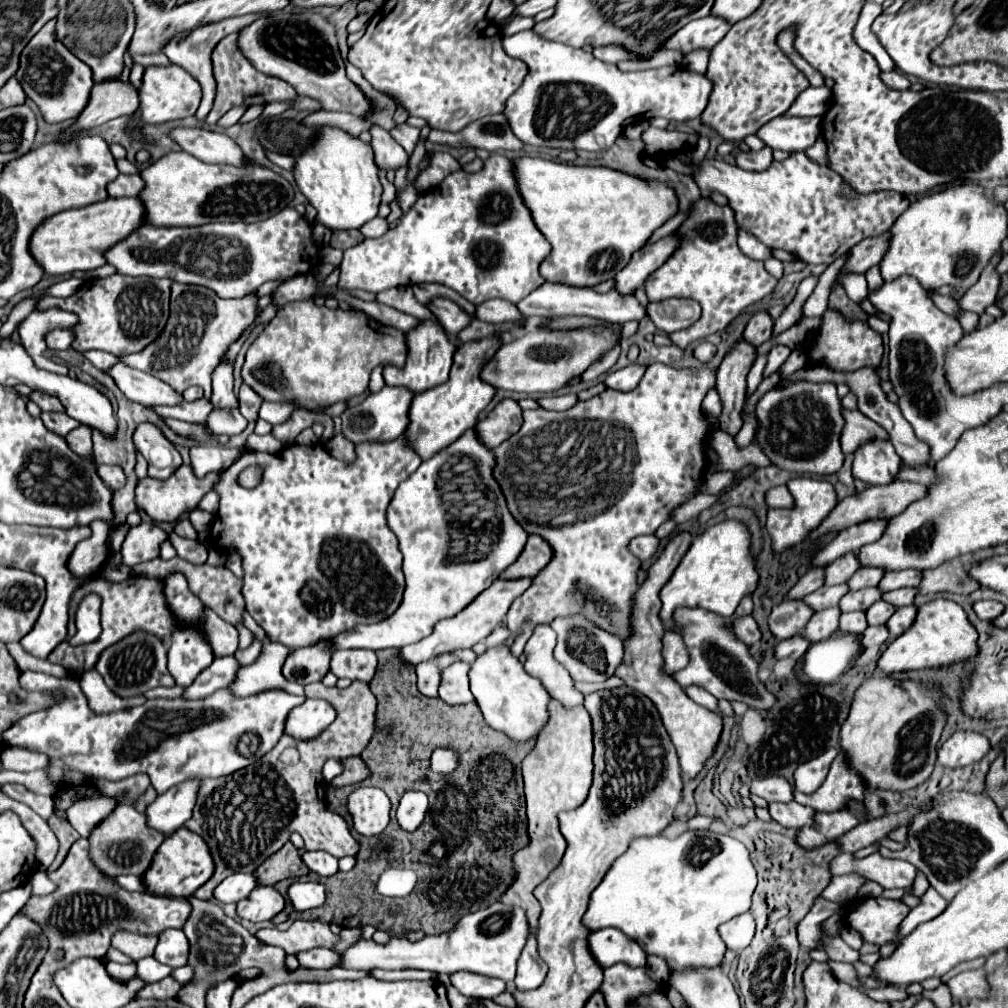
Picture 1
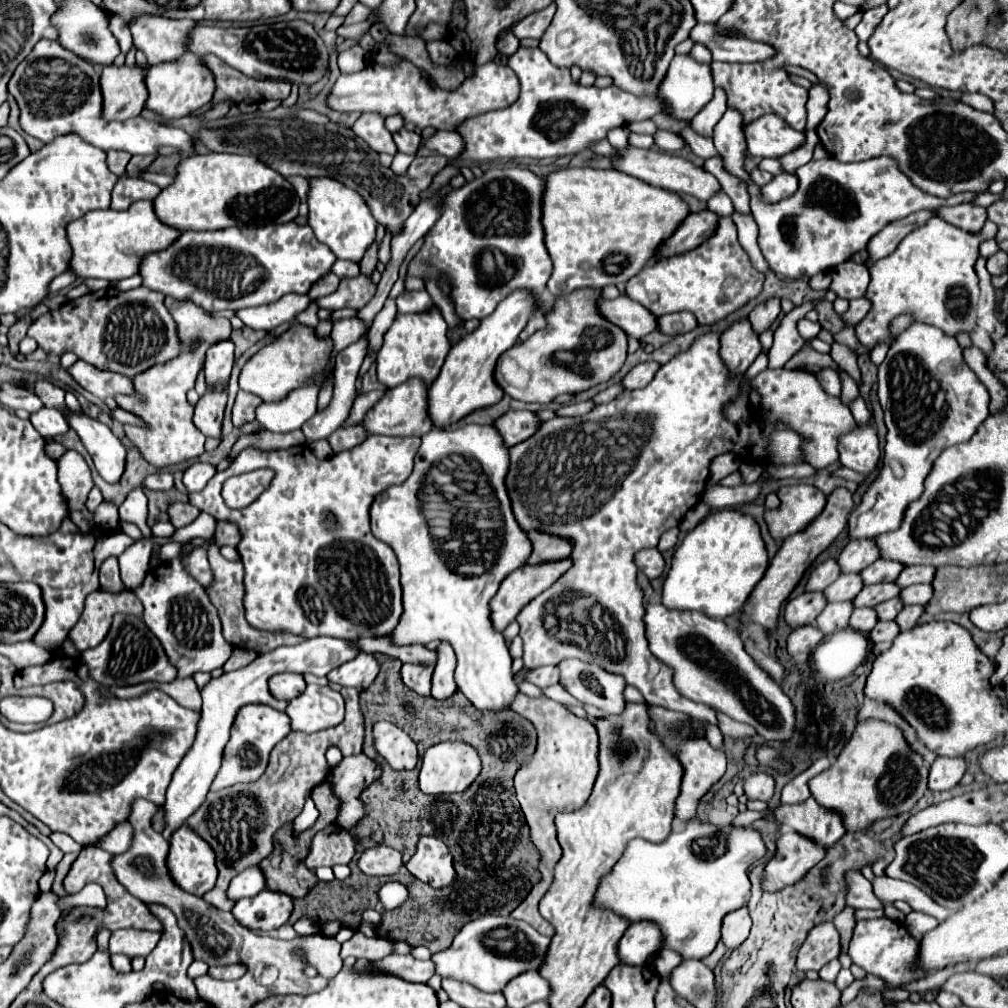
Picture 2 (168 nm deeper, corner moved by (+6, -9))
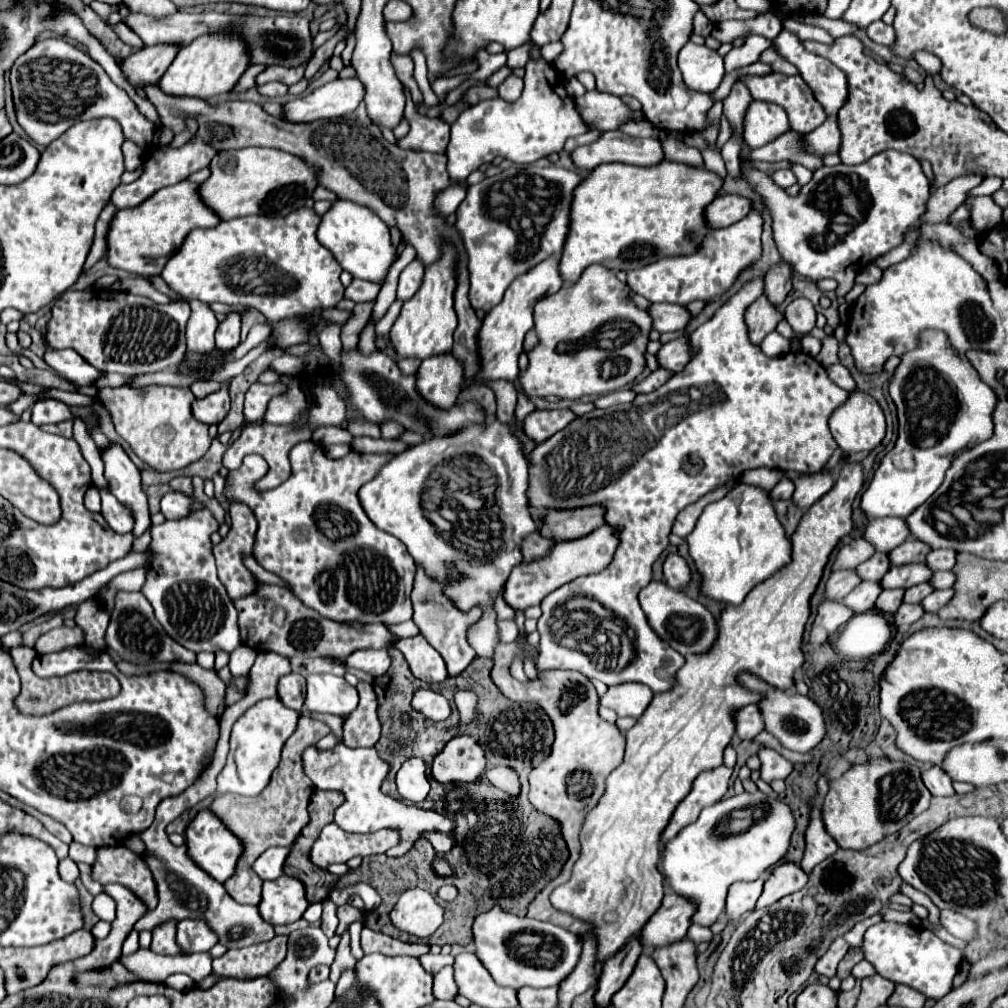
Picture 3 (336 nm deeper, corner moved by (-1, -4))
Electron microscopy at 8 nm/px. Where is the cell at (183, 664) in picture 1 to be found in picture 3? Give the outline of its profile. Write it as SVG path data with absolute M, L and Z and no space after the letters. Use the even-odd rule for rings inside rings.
M196 510L182 520L166 520L160 526L152 526L154 558L148 564L146 584L142 594L154 608L158 622L166 634L192 652L226 652L232 654L242 646L236 610L216 576L216 564L212 556L210 534L218 530L218 522L206 512Z

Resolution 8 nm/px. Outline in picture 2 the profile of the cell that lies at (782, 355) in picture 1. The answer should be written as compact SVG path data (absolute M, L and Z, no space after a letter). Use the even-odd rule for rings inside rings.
M923 323L907 327L895 339L895 345L889 347L879 367L877 395L889 433L877 477L849 515L851 539L877 537L899 529L907 505L921 497L925 477L939 453L951 445L969 441L989 415L989 391L963 361L955 337L947 337Z

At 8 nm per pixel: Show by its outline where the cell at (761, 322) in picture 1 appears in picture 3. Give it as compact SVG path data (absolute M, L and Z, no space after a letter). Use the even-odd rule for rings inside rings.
M782 262L766 274L766 278L764 278L764 296L770 300L772 306L780 306L784 302L784 298L788 296L788 292L792 290L790 274L792 274L790 266L782 264Z

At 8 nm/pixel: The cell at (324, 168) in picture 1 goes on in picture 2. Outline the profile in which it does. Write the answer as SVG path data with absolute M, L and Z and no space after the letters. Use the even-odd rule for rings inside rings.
M319 177L319 179L309 179L311 189L309 189L309 225L315 231L315 237L319 243L325 243L337 259L353 261L359 263L365 255L365 251L371 247L375 241L375 231L377 231L377 221L373 219L367 203L359 193L353 189L347 189L343 183Z

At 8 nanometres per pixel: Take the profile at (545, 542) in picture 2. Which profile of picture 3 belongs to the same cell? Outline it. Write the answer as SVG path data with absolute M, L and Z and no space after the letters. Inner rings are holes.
M576 508L574 512L546 512L540 534L554 542L578 540L604 524L604 508Z

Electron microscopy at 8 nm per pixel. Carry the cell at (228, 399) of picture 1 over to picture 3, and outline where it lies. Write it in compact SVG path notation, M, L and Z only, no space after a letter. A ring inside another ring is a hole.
M228 314L224 322L220 322L216 330L216 348L222 352L234 350L240 344L240 316Z

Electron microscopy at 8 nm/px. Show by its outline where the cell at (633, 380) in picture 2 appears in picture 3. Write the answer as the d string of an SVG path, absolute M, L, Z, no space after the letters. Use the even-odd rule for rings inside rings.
M680 336L668 344L664 344L658 354L656 354L658 366L670 370L672 374L682 372L686 360L690 360L690 348L688 348L688 338Z

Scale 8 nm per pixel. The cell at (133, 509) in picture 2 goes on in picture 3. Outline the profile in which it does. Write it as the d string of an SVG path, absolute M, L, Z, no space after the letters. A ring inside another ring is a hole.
M102 492L102 516L106 518L106 522L110 524L110 528L114 532L130 532L132 530L132 516L130 512L126 514L126 508L120 506L120 502L110 494L110 492Z

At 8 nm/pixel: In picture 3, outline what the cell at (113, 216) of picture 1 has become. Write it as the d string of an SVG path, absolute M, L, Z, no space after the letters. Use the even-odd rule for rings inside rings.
M182 180L174 186L166 186L146 198L134 208L118 210L108 226L106 234L106 260L112 268L120 268L140 276L160 274L166 260L180 248L186 234L194 228L212 228L220 218L202 204L198 198L198 184Z

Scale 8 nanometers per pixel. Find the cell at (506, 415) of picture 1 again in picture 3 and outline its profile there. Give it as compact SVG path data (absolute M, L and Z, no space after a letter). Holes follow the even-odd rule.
M558 408L558 410L534 410L524 418L524 434L540 444L542 440L550 438L554 432L562 430L570 420L576 416L568 408Z

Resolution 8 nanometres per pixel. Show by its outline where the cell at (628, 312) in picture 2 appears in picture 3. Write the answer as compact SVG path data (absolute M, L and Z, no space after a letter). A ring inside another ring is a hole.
M650 304L648 316L652 318L652 326L658 332L684 330L692 320L688 310L678 304Z

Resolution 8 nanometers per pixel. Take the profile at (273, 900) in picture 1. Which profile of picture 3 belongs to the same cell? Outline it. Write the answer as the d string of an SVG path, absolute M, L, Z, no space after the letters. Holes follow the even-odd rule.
M282 874L278 880L266 880L262 888L262 900L258 904L260 916L270 924L292 924L302 918L308 908L304 886Z

